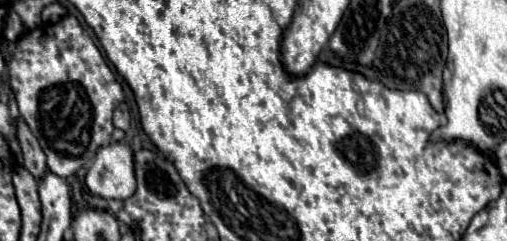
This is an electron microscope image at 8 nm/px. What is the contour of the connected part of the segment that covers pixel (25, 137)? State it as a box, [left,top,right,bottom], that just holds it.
[17,117,47,179]

